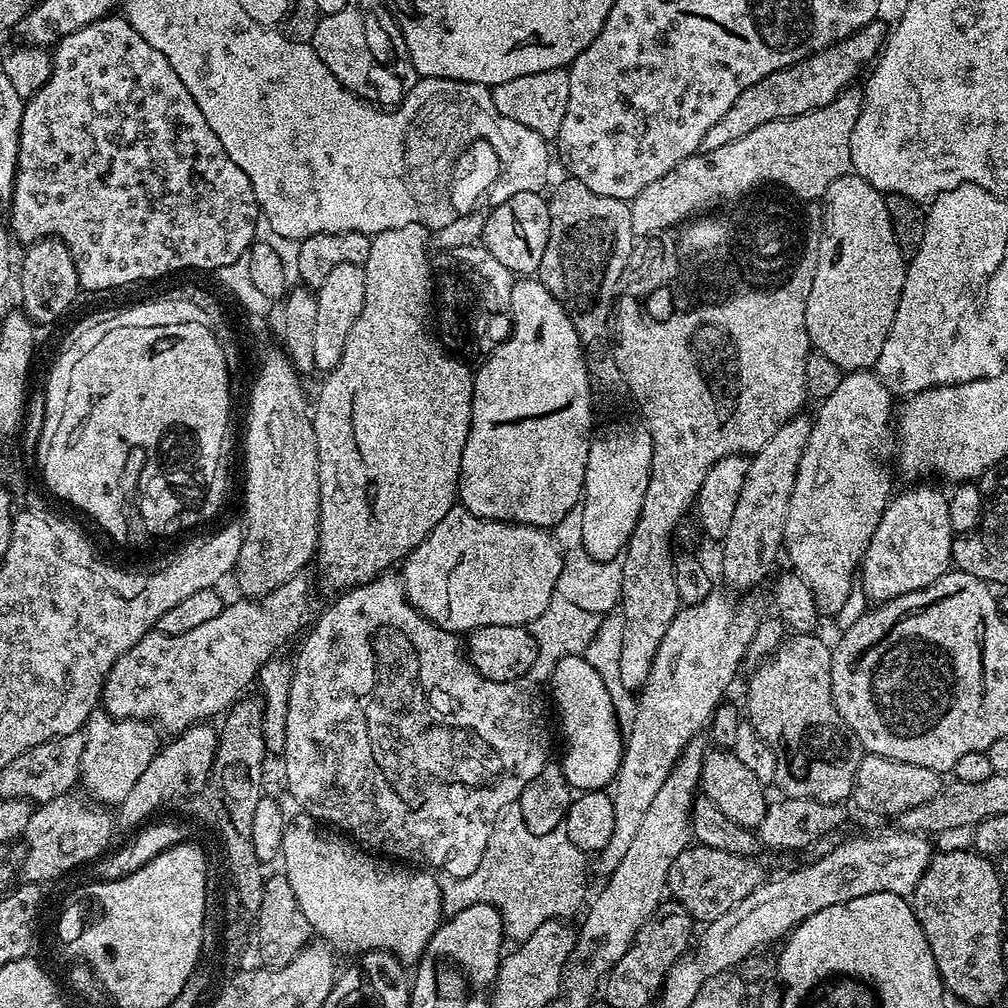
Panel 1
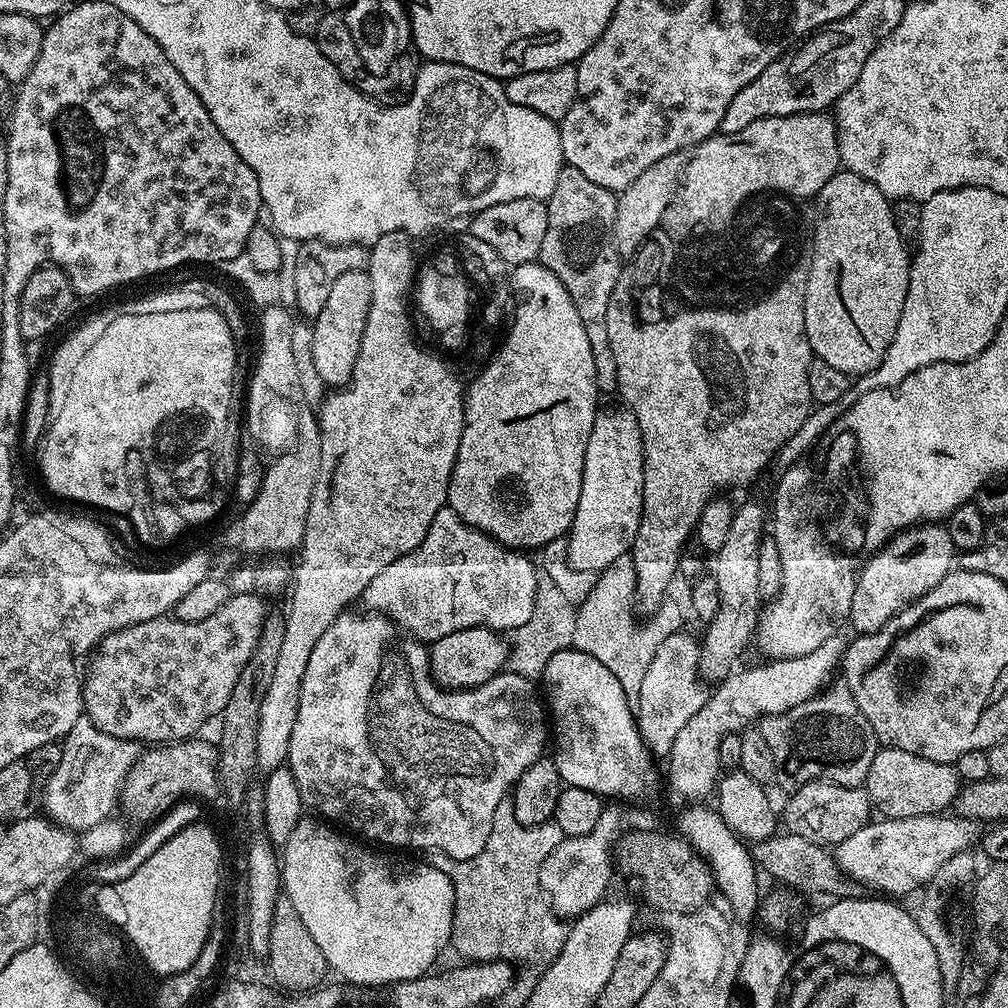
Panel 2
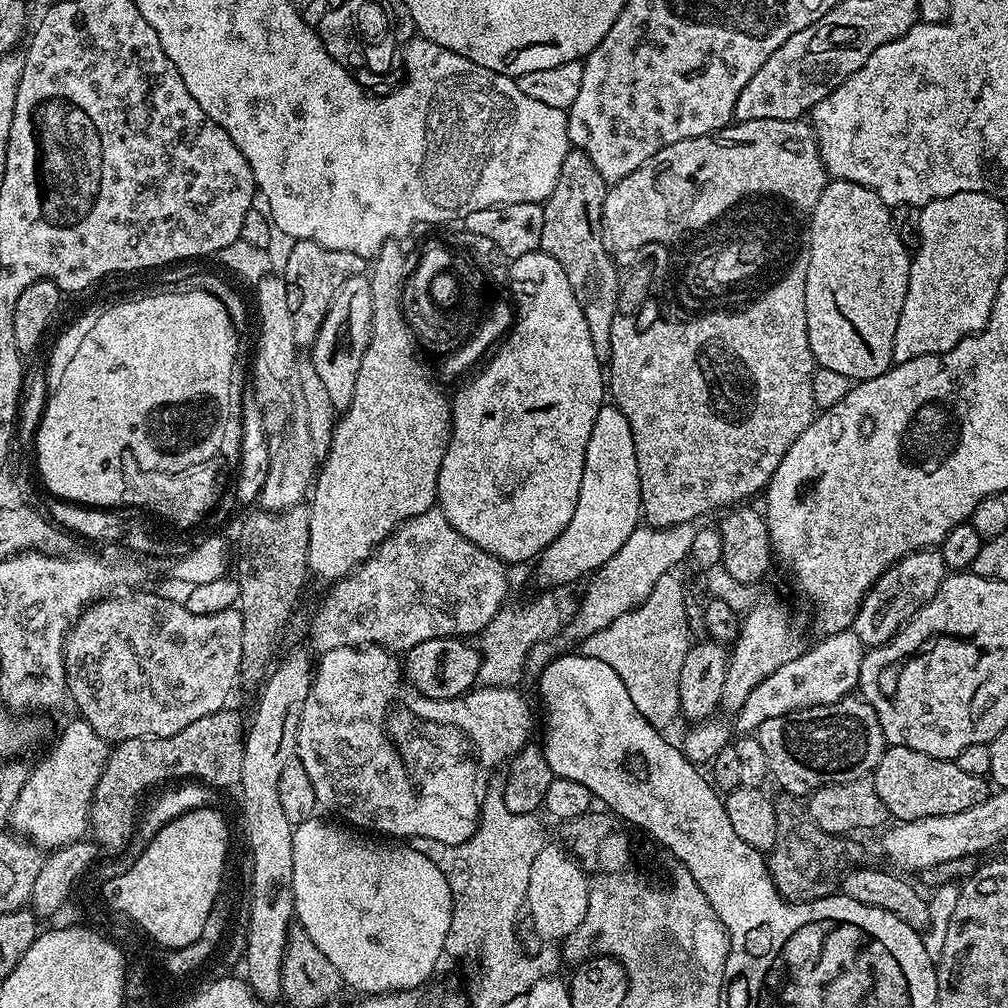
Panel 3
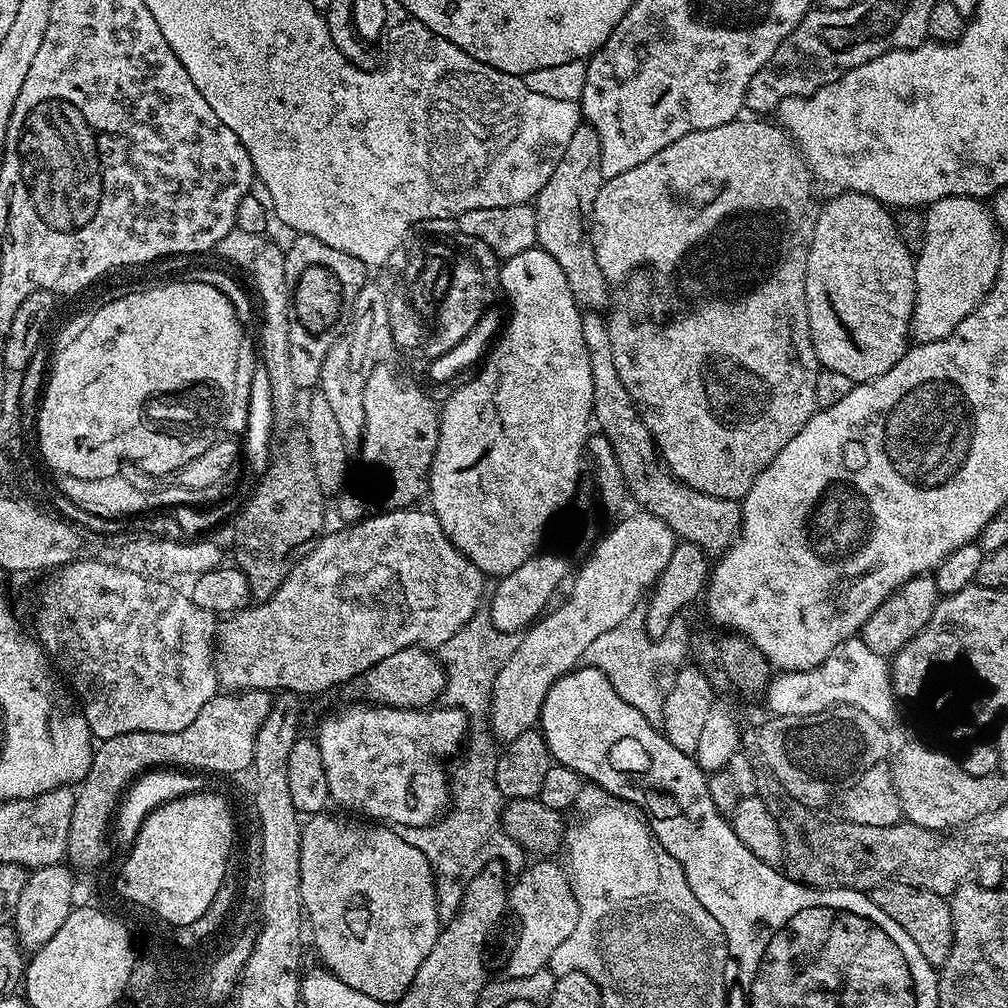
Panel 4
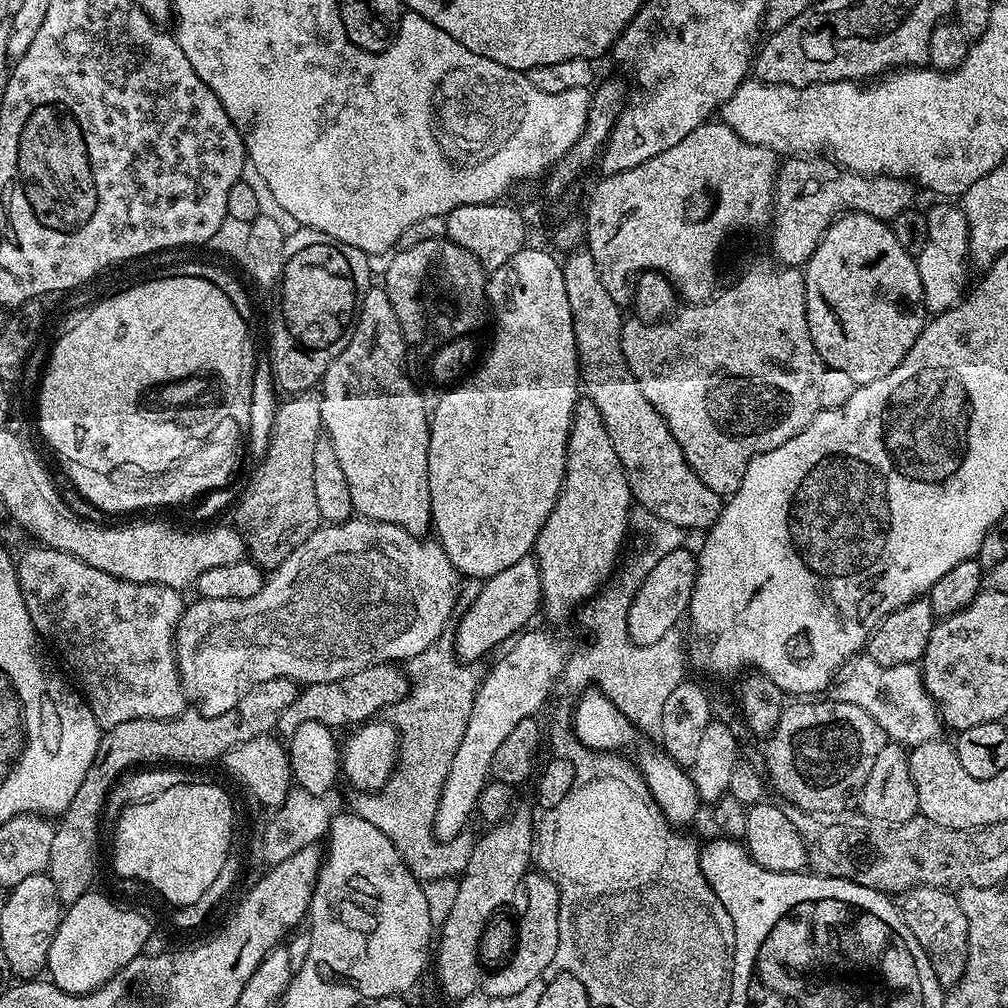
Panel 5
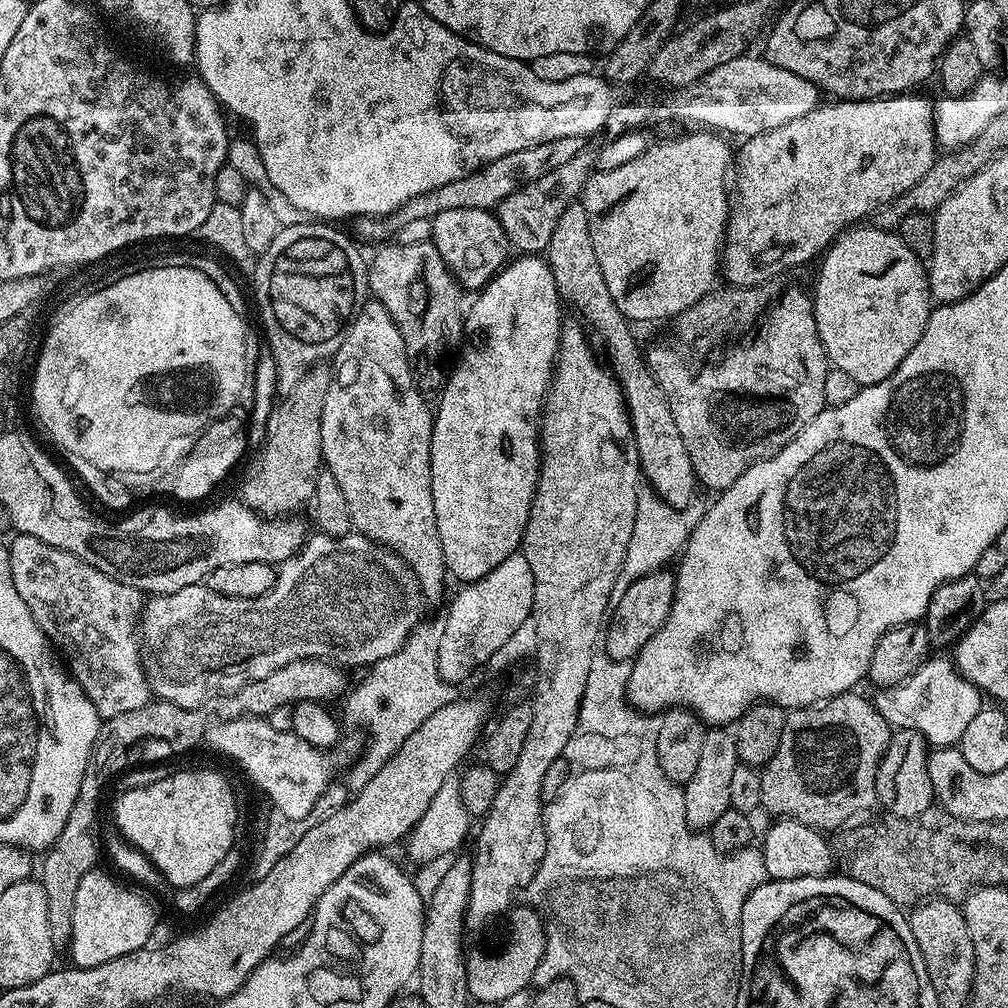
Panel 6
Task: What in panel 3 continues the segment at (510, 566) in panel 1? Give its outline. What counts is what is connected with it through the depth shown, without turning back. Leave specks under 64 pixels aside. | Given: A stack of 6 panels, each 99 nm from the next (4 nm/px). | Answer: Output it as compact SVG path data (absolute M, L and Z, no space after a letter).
M433 506L421 516L405 520L396 531L383 540L369 560L365 560L356 571L342 580L335 581L329 587L332 589L329 590L328 597L321 602L320 609L317 610L316 617L312 620L312 640L320 647L320 650L341 646L379 646L388 649L390 652L403 654L408 649L418 646L418 642L426 642L430 638L446 638L447 636L457 638L475 637L500 613L500 609L505 607L507 600L504 599L508 596L508 576L504 571L506 571L506 568L501 560L486 554L481 548L474 546L466 538L462 538L462 534L458 534L458 530L454 530L454 526L450 526L450 522L446 522L446 514L442 514L440 507Z

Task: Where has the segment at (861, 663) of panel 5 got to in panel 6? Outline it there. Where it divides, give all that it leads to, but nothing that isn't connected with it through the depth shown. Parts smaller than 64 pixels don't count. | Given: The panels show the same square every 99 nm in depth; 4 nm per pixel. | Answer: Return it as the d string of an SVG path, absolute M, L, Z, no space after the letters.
M925 660L921 668L914 670L899 684L881 687L877 691L880 693L876 698L874 696L877 711L893 729L916 732L932 746L959 745L962 730L970 726L970 718L974 718L974 714L978 714L982 707L980 689L965 680L955 667L945 660Z

